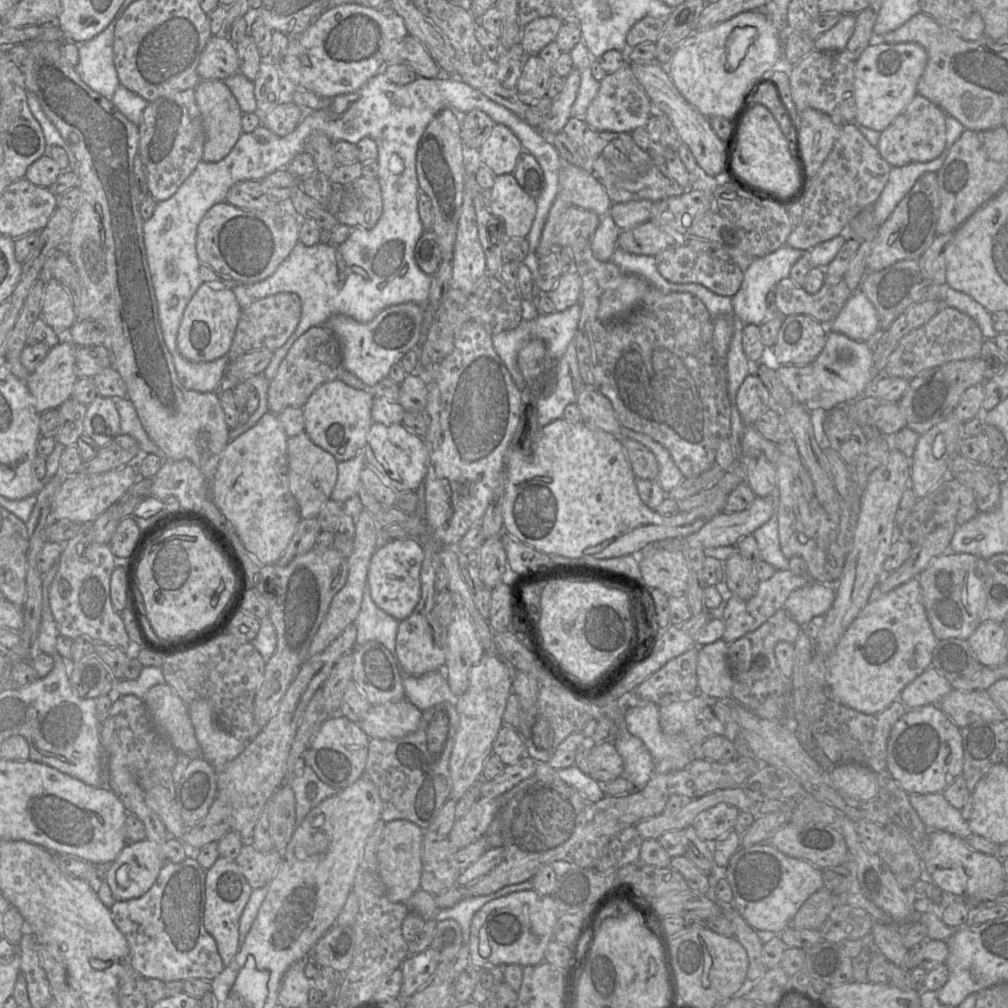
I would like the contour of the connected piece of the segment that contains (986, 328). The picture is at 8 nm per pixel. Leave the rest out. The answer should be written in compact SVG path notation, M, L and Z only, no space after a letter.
M945 287L942 292L943 306L958 309L972 317L978 324L984 339L993 339L998 334L992 324L992 313L964 292Z

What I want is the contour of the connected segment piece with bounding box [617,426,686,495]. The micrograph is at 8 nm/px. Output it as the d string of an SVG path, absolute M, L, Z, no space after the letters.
M621 426L617 437L619 439L629 438L635 440L646 446L655 455L659 466L658 481L666 495L686 479L669 450L650 436Z

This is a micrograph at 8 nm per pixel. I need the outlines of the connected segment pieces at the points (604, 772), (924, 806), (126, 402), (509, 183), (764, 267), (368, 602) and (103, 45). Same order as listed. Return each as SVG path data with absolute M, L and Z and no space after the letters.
M611 742L591 745L588 761L590 766L589 776L599 783L617 779L622 776L624 771L623 759Z
M912 793L909 794L909 801L930 830L944 831L962 839L972 833L961 811L952 806L942 793Z
M113 398L120 415L120 433L137 440L142 454L155 454L165 459L162 450L149 437L130 399Z
M512 173L496 176L491 190L490 212L499 220L494 221L498 229L501 230L498 222L503 222L505 234L508 238L525 238L531 229L536 210L536 199L520 187Z
M784 244L766 256L756 257L744 271L741 287L732 297L732 306L736 316L745 324L755 324L759 326L765 321L779 315L779 311L770 312L766 302L766 296L780 280L790 276L792 266L807 252L808 251L796 249Z
M367 583L361 608L354 624L357 628L356 645L377 641L389 649L396 661L396 637L400 621L375 604Z
M116 15L109 25L94 38L79 45L76 71L92 90L108 100L120 85L114 64L114 30L122 15Z

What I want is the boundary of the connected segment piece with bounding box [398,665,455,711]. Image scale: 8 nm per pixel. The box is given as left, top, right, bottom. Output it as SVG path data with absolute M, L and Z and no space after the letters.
M398 665L398 669L405 690L405 698L421 711L447 699L455 699L452 697L443 670L413 676L406 673L400 665Z

